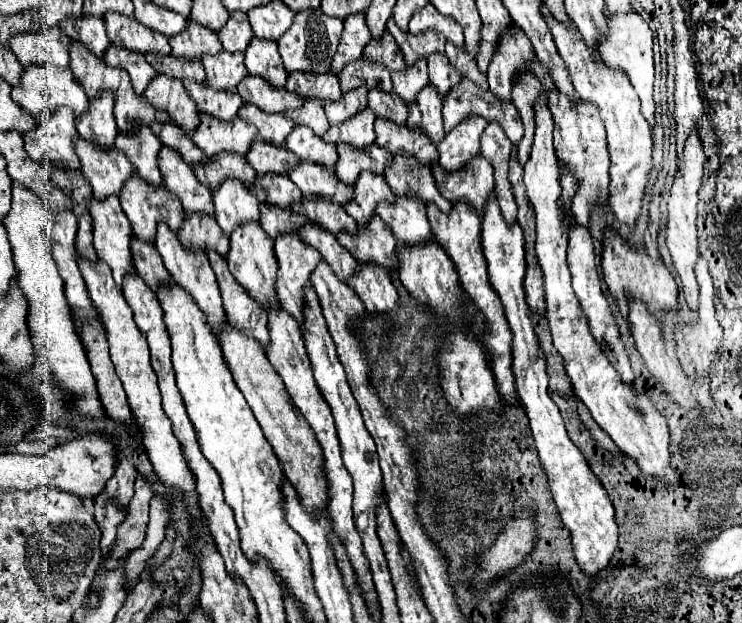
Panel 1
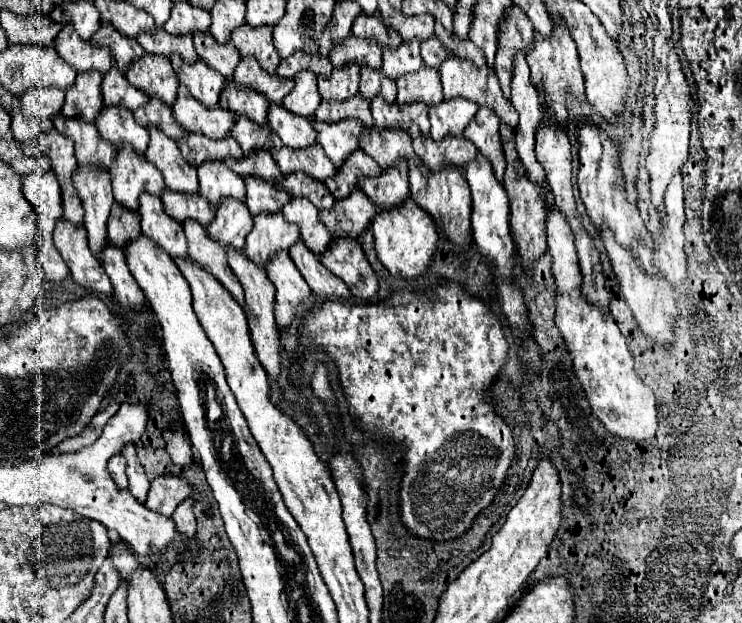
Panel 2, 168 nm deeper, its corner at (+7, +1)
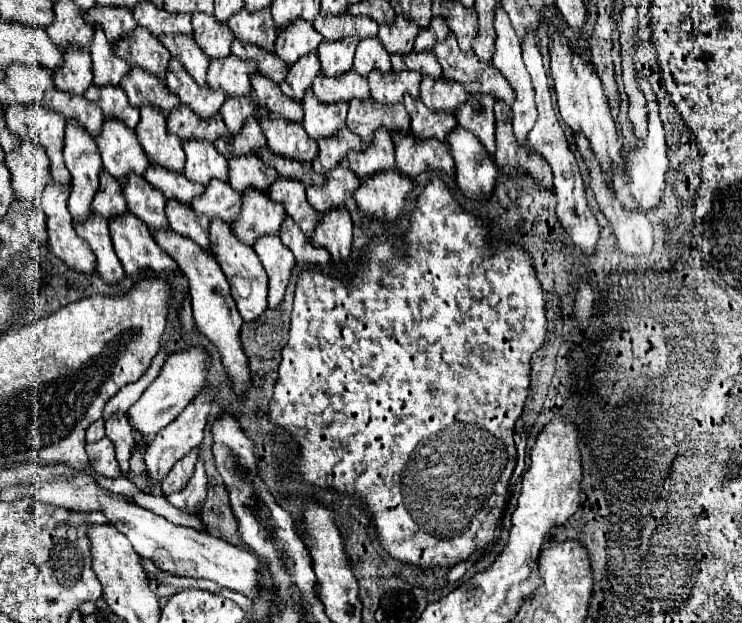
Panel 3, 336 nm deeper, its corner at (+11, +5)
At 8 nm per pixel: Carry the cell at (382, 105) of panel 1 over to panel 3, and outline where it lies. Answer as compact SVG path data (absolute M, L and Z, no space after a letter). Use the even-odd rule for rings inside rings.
M378 38L360 40L354 56L354 70L364 78L368 78L372 70L390 72L390 56Z

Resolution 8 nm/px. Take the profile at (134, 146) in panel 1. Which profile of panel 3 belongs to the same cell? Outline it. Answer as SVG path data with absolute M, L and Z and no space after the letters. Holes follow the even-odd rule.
M90 86L86 92L86 100L100 106L106 120L116 118L134 128L140 122L140 110L128 104L128 98L120 86Z

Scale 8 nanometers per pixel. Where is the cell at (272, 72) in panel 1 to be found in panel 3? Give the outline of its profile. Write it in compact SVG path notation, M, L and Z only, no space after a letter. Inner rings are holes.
M268 8L260 12L246 12L240 10L228 20L228 26L232 28L234 36L240 42L250 42L256 44L268 52L274 52L274 40L276 40L276 28L272 22L272 14Z

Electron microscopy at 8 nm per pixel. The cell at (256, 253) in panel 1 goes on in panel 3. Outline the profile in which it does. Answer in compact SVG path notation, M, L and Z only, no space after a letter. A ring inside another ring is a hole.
M212 180L206 186L204 194L192 200L192 210L196 214L204 214L208 218L220 218L228 224L232 224L238 218L240 206L242 196L236 194L236 190L232 190L230 184L220 180Z

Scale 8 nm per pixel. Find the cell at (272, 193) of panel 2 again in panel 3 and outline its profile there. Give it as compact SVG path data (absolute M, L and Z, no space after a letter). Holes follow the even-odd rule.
M248 154L248 156L236 156L228 160L230 166L230 186L236 192L244 192L248 188L260 190L260 192L270 192L272 182L276 182L278 174L270 166L264 166L258 156Z

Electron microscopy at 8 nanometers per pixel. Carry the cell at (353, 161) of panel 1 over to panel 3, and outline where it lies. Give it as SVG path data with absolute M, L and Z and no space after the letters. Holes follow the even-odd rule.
M308 90L304 102L304 130L312 140L324 140L336 136L342 128L346 128L346 112L348 112L348 102L336 102L332 106L320 104L314 96L312 90Z

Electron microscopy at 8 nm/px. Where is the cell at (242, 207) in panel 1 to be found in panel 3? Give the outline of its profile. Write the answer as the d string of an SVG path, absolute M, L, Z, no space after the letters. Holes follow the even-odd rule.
M200 140L182 142L186 152L186 178L206 186L210 180L228 182L228 160L210 144Z

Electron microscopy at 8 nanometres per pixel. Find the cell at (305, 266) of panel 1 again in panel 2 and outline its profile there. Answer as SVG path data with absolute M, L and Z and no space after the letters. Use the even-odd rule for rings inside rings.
M260 214L254 218L254 228L246 236L244 252L252 262L264 266L274 252L290 248L298 238L298 226L286 222L282 214Z

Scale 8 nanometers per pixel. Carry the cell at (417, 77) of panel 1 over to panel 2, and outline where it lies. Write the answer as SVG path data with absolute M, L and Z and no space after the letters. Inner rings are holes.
M412 38L402 42L396 50L386 48L384 50L384 60L382 60L382 70L388 74L388 78L398 78L408 72L416 72L424 66L422 56L420 56L420 40Z

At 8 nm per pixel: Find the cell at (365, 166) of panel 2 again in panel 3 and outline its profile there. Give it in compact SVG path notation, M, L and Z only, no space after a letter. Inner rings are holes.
M348 128L340 130L334 138L326 138L318 142L318 146L320 146L320 152L314 158L312 168L316 170L316 174L324 174L324 176L330 174L336 166L340 166L350 152L362 152L360 138Z

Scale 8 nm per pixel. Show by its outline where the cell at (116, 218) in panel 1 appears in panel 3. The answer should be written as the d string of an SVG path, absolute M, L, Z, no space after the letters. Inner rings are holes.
M68 120L66 122L66 144L64 144L64 160L66 168L72 174L72 192L68 198L68 208L74 218L74 222L84 222L92 214L92 198L96 196L96 190L100 188L100 172L102 172L102 158L98 152L96 142L90 138L88 132L84 132L78 122Z

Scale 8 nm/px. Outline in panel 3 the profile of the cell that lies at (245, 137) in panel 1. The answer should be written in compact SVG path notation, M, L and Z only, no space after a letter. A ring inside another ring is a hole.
M174 58L168 64L168 74L166 74L166 86L170 92L174 92L180 102L188 108L192 108L200 118L216 118L220 112L220 106L226 100L226 94L220 90L210 90L210 88L200 88L192 78L186 74L186 70L176 62Z

